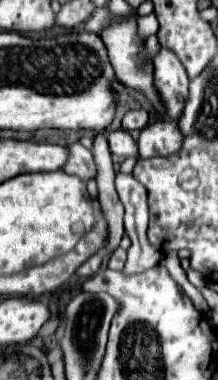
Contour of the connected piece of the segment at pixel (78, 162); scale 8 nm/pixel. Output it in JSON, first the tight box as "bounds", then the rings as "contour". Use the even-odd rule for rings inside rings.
{"bounds":[64,142,98,182],"contour":[[[80,142],[68,146],[68,150],[70,150],[70,156],[68,156],[64,172],[74,174],[74,176],[78,176],[84,182],[94,180],[96,172],[98,172],[96,164],[94,164],[94,154],[88,148],[84,148]]]}

